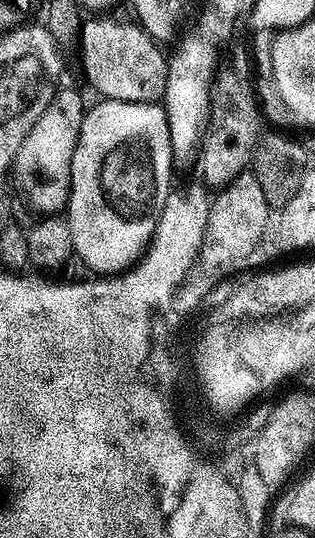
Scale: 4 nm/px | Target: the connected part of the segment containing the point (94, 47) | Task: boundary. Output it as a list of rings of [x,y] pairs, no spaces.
[[[100,16],[83,23],[80,29],[80,45],[84,48],[84,70],[88,73],[89,82],[100,92],[99,97],[113,102],[150,102],[159,103],[166,92],[168,79],[168,58],[160,51],[161,43],[150,37],[144,27],[128,22],[102,20]]]

